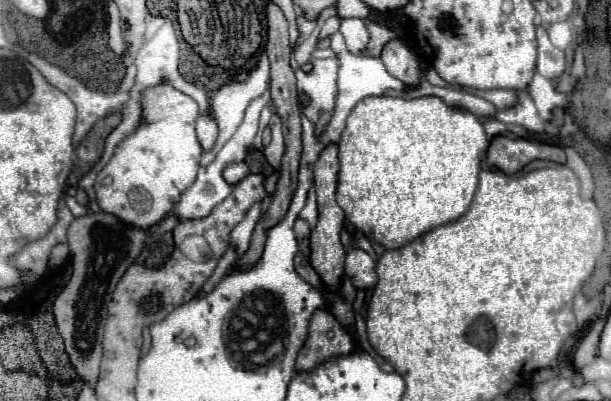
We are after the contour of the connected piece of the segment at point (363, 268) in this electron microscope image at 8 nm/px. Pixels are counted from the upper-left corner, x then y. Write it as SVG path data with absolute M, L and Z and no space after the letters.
M352 249L346 255L346 277L358 289L374 287L376 285L376 265L374 265L374 259L366 251L362 251L362 249Z

